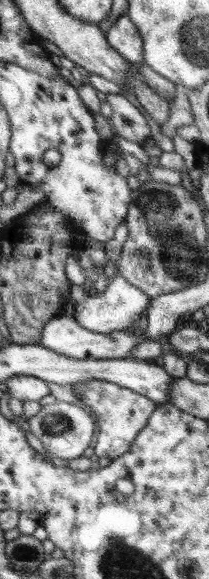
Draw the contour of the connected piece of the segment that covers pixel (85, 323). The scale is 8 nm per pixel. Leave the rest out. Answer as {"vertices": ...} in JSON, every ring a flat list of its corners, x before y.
{"vertices":[[104,274,107,281,107,288,101,292,94,295,87,295,80,285,74,285,71,288,70,299,71,302,74,302,74,309,72,309,72,317,81,325,81,327,94,332,94,333,103,333,109,334,113,331,125,331,125,329,131,327,134,321,139,321,141,313,145,311,145,308,148,308,150,301,153,297,149,297,146,293,143,293,139,288,131,285,123,276,116,275,113,278,107,278]]}

